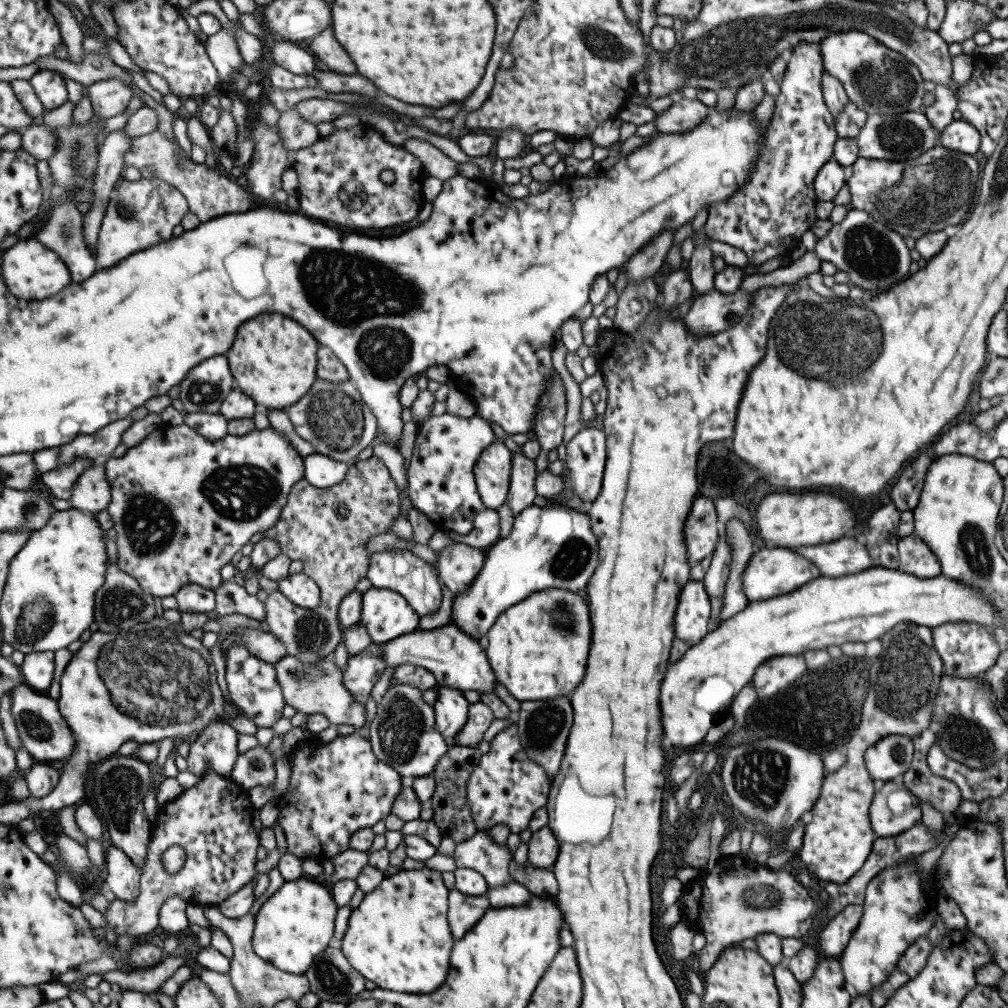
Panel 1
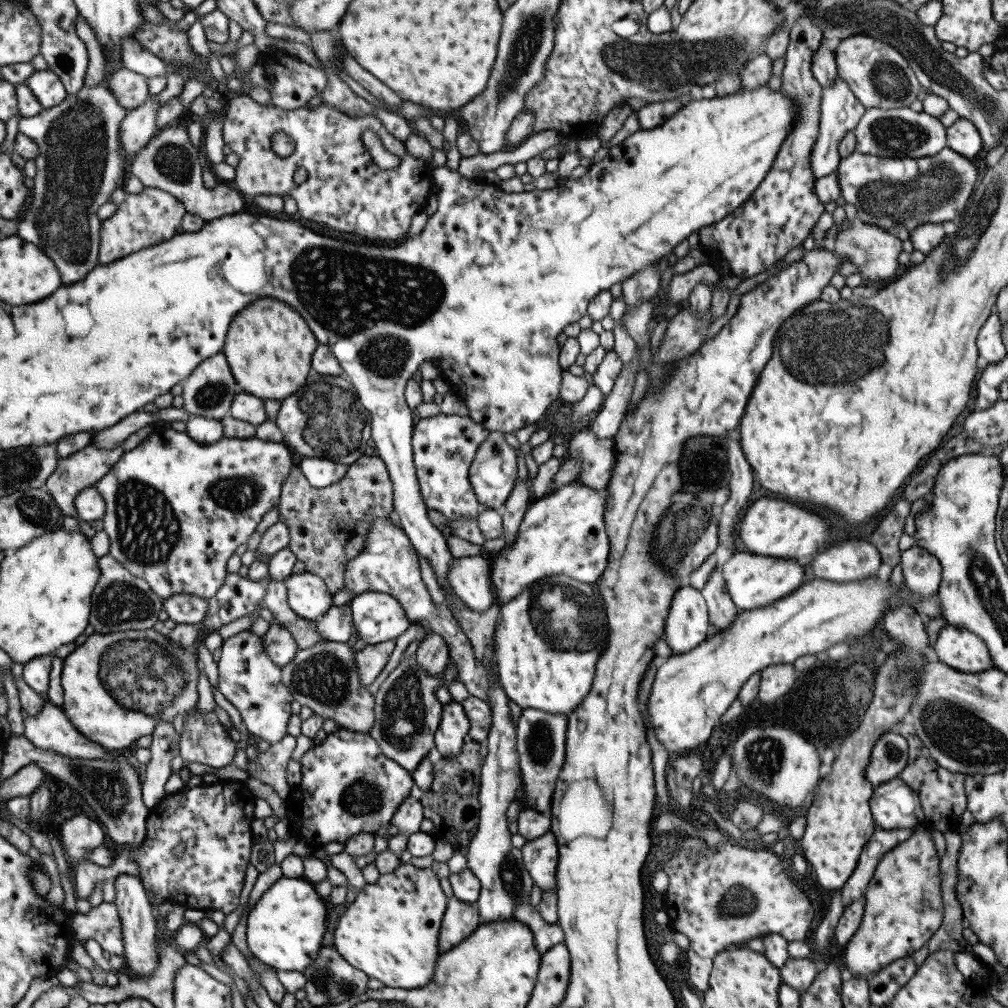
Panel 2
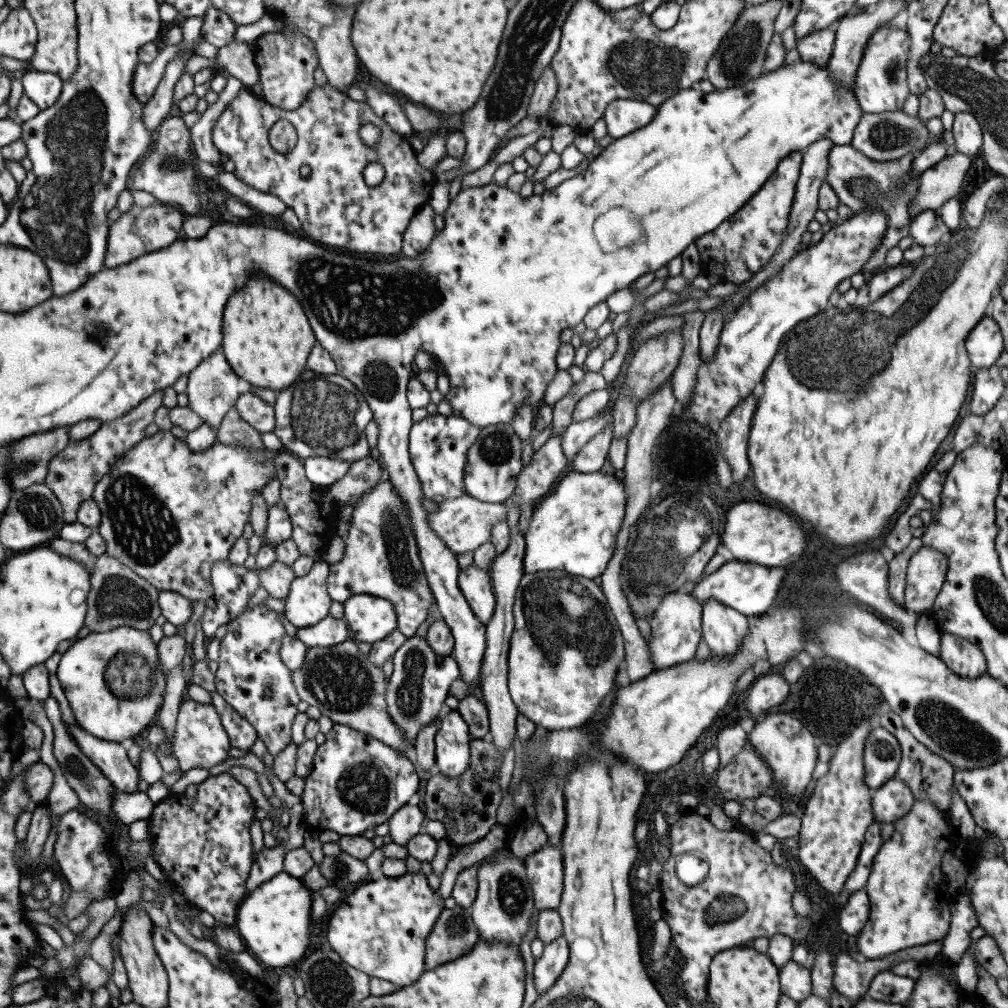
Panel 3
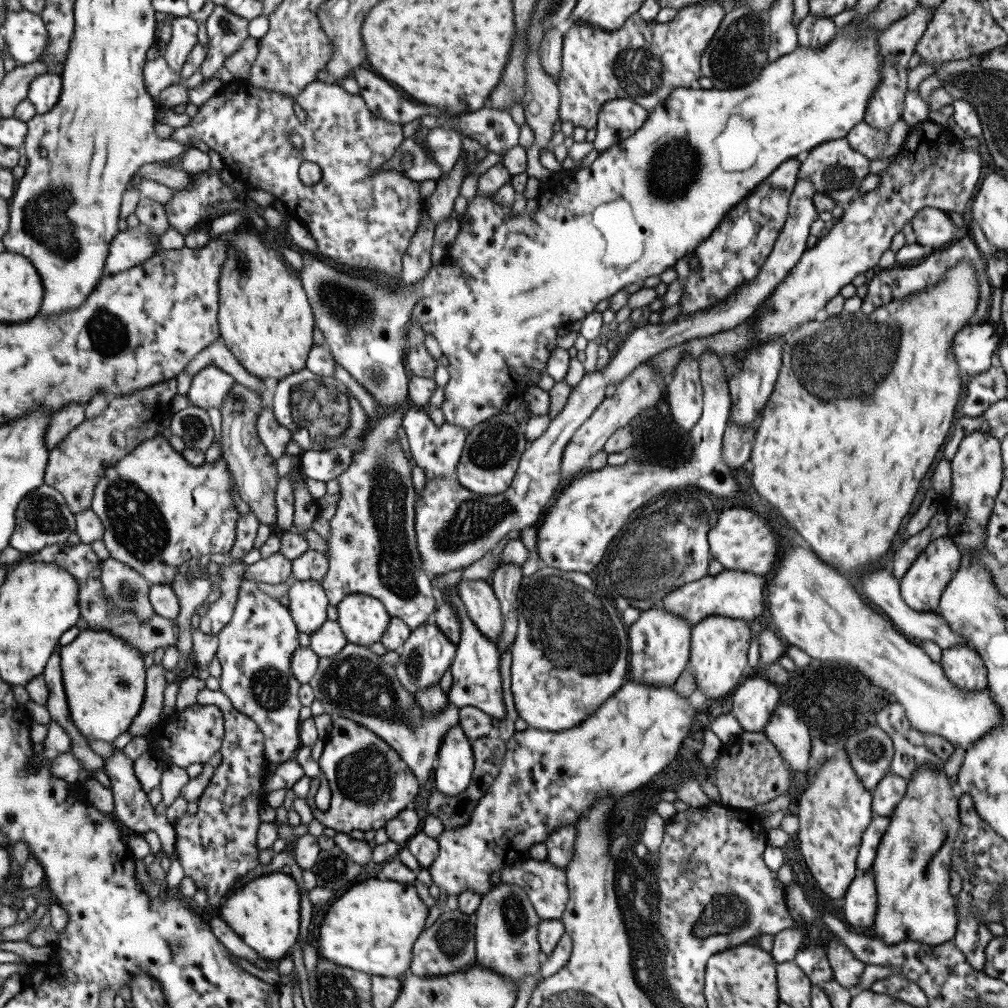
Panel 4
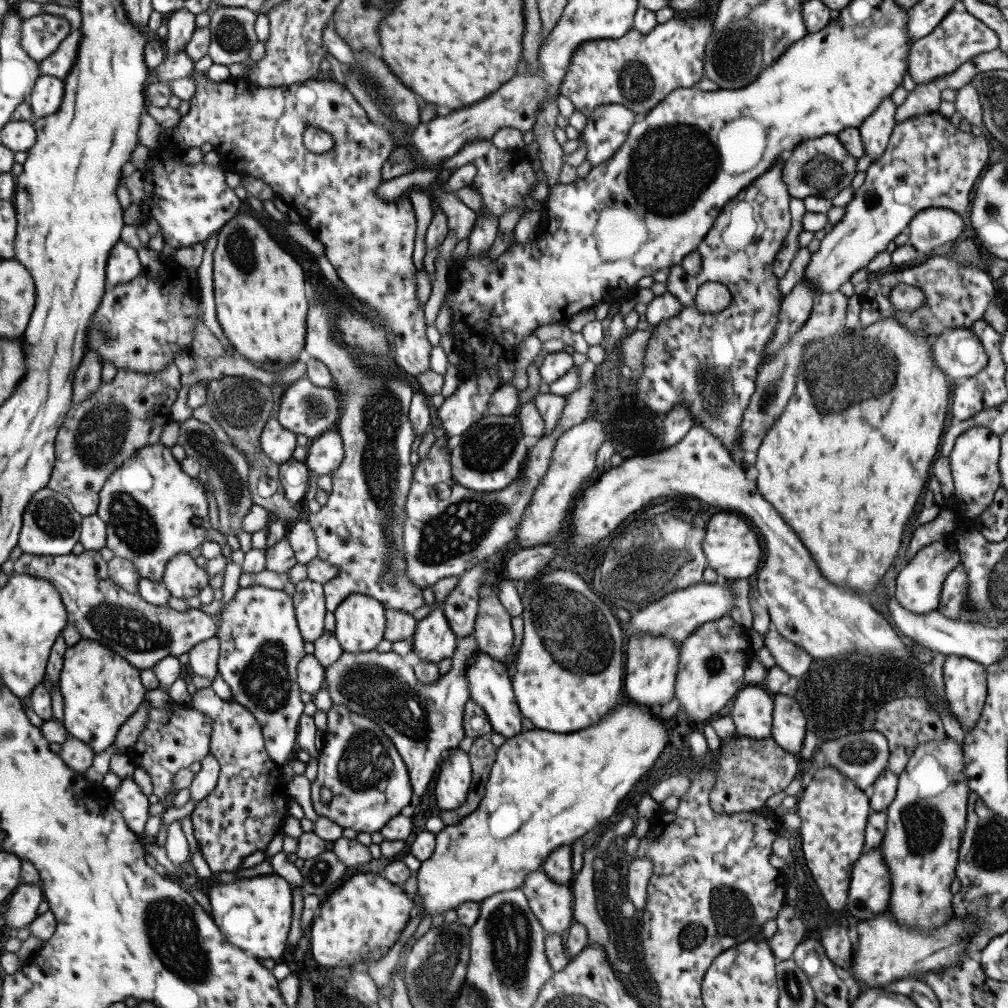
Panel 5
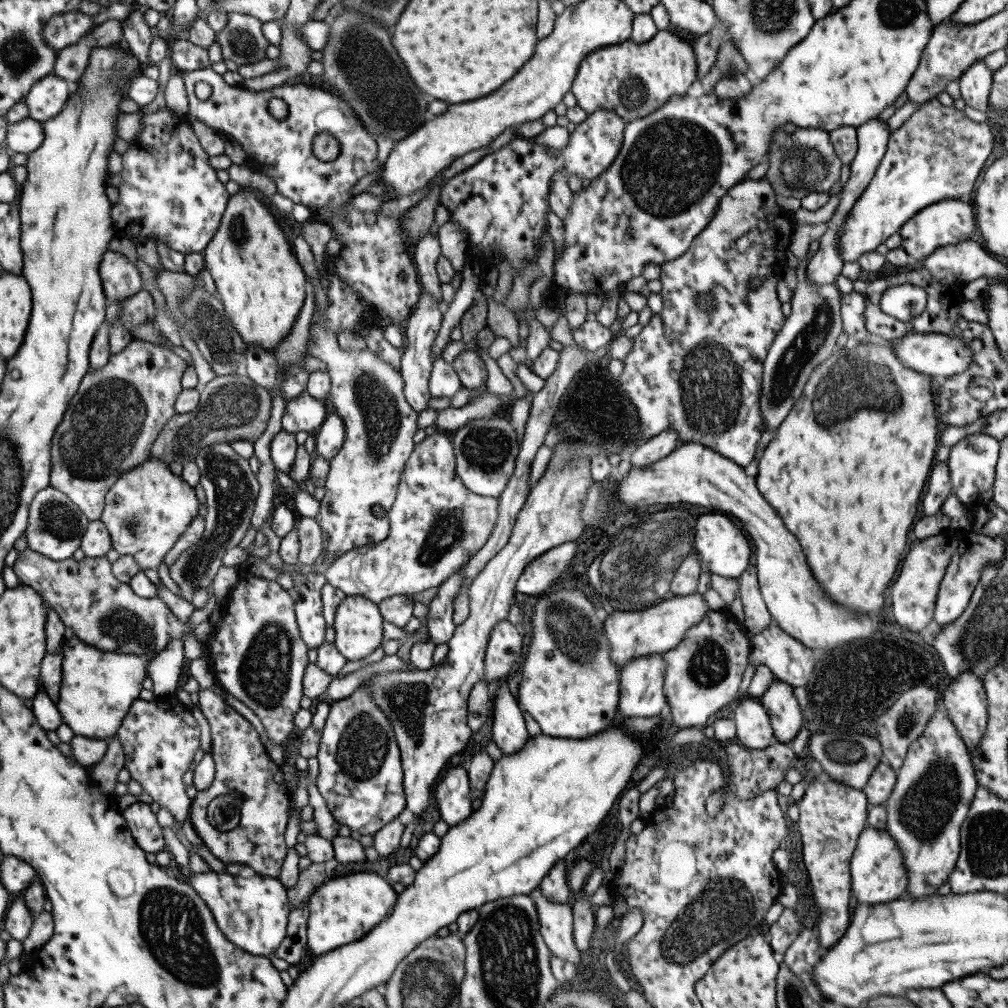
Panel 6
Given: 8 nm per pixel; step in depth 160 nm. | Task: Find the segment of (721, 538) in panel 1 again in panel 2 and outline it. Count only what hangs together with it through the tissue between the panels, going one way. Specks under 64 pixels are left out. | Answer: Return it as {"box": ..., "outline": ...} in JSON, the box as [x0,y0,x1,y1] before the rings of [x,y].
{"box":[700,570,739,631],"outline":[[[713,570],[701,587],[700,593],[705,601],[708,622],[713,624],[717,631],[727,628],[739,609],[727,594],[722,572]]]}

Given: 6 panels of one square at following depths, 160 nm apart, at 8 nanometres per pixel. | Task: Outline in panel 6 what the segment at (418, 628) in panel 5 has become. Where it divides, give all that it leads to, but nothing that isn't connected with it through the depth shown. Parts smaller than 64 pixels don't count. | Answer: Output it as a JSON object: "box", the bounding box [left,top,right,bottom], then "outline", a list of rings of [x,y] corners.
{"box":[425,568,462,645],"outline":[[[462,568],[437,586],[436,595],[426,606],[425,628],[428,640],[435,645],[446,644],[452,637],[455,628],[452,621],[452,602],[461,585]]]}

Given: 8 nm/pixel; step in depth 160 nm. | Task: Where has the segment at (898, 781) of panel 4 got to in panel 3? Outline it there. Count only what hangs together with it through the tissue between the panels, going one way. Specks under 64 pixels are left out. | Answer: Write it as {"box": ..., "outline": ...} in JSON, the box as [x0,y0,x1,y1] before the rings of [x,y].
{"box":[871,778,913,824],"outline":[[[891,778],[873,790],[871,797],[873,817],[876,821],[895,824],[911,811],[913,801],[909,788],[903,782]]]}

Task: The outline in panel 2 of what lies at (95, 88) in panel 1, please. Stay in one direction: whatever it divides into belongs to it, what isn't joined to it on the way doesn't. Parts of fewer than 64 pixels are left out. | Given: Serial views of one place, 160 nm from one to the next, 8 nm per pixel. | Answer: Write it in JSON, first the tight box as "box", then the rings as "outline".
{"box":[106,67,148,110],"outline":[[[124,67],[114,70],[106,82],[108,90],[115,97],[117,104],[127,110],[141,106],[148,97],[147,78],[129,71]]]}

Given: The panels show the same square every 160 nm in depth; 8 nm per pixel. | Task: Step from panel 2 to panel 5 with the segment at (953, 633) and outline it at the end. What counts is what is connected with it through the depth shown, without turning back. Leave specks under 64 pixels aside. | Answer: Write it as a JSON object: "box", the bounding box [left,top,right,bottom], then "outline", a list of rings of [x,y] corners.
{"box":[942,655,986,733],"outline":[[[949,655],[942,664],[944,698],[965,733],[979,718],[986,697],[986,667],[965,657]]]}

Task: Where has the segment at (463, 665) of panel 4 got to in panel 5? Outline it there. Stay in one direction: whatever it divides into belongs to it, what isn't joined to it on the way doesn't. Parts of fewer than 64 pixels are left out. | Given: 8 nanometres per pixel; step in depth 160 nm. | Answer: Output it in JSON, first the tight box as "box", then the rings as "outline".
{"box":[464,650,522,739],"outline":[[[477,650],[464,666],[464,677],[468,700],[480,706],[491,725],[493,732],[504,736],[506,739],[520,733],[522,714],[519,712],[515,696],[513,696],[510,677],[503,662],[491,658],[491,655]]]}

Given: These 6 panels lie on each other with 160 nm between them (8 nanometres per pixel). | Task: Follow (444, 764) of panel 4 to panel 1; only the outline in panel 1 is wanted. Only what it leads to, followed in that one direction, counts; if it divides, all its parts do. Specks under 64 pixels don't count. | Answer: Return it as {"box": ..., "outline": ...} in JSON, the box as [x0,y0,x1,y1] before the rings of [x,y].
{"box":[432,685,468,746],"outline":[[[436,685],[436,697],[432,704],[434,727],[447,746],[453,745],[453,739],[463,728],[468,717],[468,703],[462,691],[448,686]]]}

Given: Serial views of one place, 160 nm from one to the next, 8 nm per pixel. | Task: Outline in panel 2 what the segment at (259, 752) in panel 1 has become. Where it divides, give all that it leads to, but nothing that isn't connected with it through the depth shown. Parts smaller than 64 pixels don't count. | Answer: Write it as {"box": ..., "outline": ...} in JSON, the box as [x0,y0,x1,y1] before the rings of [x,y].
{"box":[247,734,295,800],"outline":[[[285,734],[279,742],[270,744],[263,754],[257,752],[255,762],[251,760],[247,764],[248,777],[270,786],[280,799],[285,800],[291,792],[286,783],[286,767],[295,745],[295,737]]]}

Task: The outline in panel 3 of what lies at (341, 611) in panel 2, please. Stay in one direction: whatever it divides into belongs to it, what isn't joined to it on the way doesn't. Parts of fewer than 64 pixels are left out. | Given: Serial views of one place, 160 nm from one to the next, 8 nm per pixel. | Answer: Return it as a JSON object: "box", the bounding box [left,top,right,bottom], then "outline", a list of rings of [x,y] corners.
{"box":[295,615,347,646],"outline":[[[327,615],[313,626],[298,628],[295,630],[295,637],[305,644],[305,646],[329,646],[343,641],[347,641],[346,622],[341,619]]]}

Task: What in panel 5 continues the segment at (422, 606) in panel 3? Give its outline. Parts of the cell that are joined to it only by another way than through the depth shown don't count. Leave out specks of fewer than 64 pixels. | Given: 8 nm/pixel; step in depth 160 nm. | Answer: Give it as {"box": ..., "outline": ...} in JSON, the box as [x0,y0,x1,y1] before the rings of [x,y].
{"box":[303,293,424,614],"outline":[[[314,293],[313,298],[307,302],[303,354],[326,364],[332,376],[332,386],[340,394],[336,428],[342,440],[343,458],[330,474],[332,489],[327,502],[317,513],[309,514],[307,518],[317,541],[316,557],[336,566],[336,575],[322,585],[325,610],[333,612],[346,596],[359,594],[374,598],[384,609],[411,614],[424,604],[422,590],[404,575],[406,564],[401,548],[405,499],[414,463],[414,455],[409,448],[415,435],[407,418],[412,397],[411,381],[402,372],[387,373],[386,365],[375,365],[367,371],[367,367],[359,363],[356,350],[347,349],[339,339],[321,294]]]}

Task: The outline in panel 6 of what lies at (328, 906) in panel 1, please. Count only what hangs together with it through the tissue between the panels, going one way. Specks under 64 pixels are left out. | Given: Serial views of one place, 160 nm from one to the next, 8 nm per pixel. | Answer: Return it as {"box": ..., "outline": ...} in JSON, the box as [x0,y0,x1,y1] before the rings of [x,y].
{"box":[189,872,290,956],"outline":[[[227,872],[193,873],[189,883],[221,928],[223,936],[242,951],[255,956],[274,954],[284,939],[290,906],[286,889],[277,878],[255,874],[248,878]]]}

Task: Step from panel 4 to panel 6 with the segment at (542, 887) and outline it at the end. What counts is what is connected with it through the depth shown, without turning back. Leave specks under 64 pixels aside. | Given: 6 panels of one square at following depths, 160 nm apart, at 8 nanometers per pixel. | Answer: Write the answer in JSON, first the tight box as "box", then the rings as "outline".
{"box":[528,888,579,964],"outline":[[[539,888],[528,895],[534,902],[537,913],[539,932],[551,956],[579,964],[579,953],[572,937],[572,908],[565,904],[550,901],[541,896]]]}

